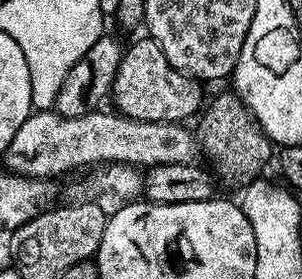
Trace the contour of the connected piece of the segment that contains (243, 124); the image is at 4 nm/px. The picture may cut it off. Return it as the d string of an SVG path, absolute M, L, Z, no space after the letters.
M235 91L220 92L213 100L211 97L199 120L200 125L195 125L194 131L200 141L200 151L206 160L208 156L209 162L212 163L211 171L217 177L220 175L222 179L229 180L232 184L243 185L245 182L257 179L261 175L264 163L271 156L273 159L272 141L260 131L256 117L244 107Z

